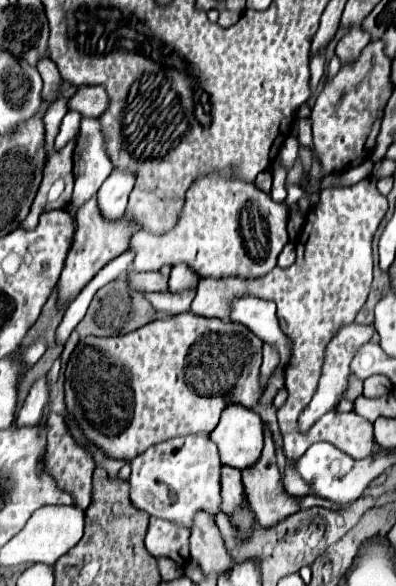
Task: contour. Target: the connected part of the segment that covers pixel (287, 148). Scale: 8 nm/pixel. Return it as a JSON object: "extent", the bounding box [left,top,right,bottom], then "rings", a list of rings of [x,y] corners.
{"extent":[278,137,300,169],"rings":[[[288,137],[288,139],[284,141],[278,157],[282,159],[282,165],[284,165],[286,169],[290,169],[290,167],[294,165],[294,159],[298,157],[298,147],[300,147],[300,145],[298,145],[298,141],[296,141],[294,137]]]}

